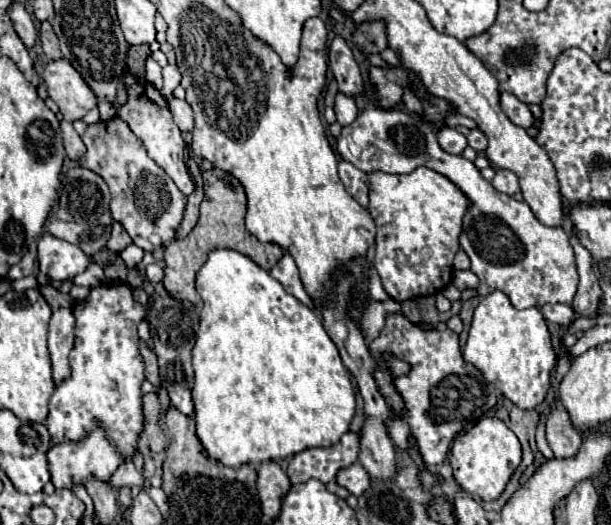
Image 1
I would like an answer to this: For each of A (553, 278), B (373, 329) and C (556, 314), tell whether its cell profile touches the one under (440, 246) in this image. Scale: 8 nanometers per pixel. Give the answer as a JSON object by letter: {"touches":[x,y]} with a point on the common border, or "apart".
{"A":{"touches":[443,176]},"B":{"touches":[393,299]},"C":"apart"}

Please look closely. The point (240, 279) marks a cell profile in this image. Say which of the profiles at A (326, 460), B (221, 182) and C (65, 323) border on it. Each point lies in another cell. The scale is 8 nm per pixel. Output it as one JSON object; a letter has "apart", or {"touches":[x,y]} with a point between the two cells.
{"A":{"touches":[318,446]},"B":{"touches":[225,248]},"C":"apart"}

